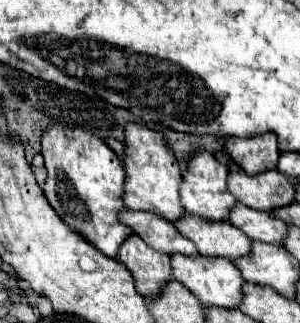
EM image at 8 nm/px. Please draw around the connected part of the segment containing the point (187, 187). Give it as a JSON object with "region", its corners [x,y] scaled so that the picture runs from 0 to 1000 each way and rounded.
{"region":[[[653,461],[627,505],[620,523],[607,536],[607,573],[600,573],[600,622],[607,641],[640,659],[640,666],[667,666],[707,684],[753,684],[767,641],[787,628],[787,616],[767,604],[760,579],[753,579],[753,554],[760,554],[760,511],[733,505],[700,467],[687,461]]]}

